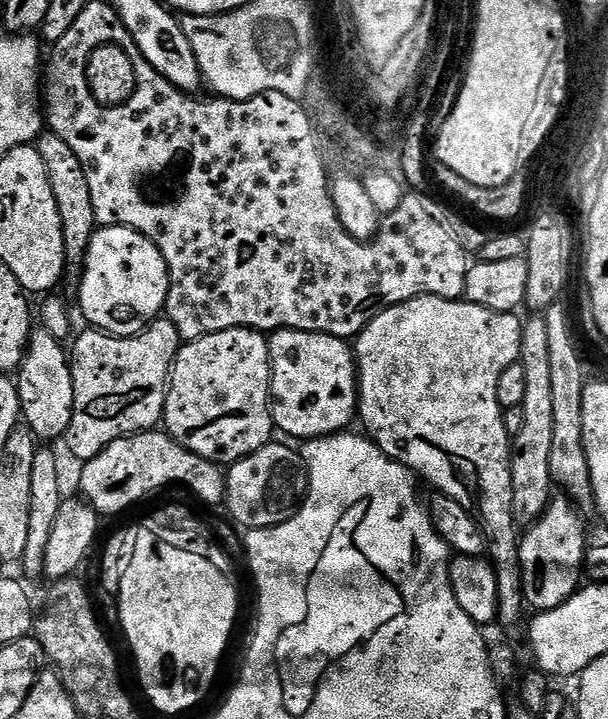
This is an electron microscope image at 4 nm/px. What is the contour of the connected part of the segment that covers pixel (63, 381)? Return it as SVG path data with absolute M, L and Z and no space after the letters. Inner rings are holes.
M45 330L33 331L30 336L30 343L24 354L24 361L18 369L18 377L15 381L16 389L20 395L20 411L22 420L27 427L31 428L33 437L37 441L56 440L65 435L72 421L72 411L74 410L74 378L72 377L72 365L69 353L64 348L61 341L56 340Z

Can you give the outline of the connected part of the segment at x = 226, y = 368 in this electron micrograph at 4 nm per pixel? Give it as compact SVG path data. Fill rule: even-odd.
M231 328L215 332L209 336L203 336L197 340L189 340L176 354L176 360L172 364L172 374L168 381L168 395L164 398L164 414L162 417L163 427L169 436L174 437L183 448L198 454L207 460L213 460L221 466L231 466L236 461L246 458L257 452L262 446L266 446L273 439L274 421L272 408L270 407L270 385L272 382L272 363L268 357L268 340L261 333L250 328Z

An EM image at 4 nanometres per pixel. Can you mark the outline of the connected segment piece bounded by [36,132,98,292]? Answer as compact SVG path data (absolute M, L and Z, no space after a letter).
M53 132L43 133L36 142L42 160L47 163L48 177L51 189L54 190L55 202L58 203L59 217L62 218L63 242L65 254L65 275L63 287L72 292L79 291L83 276L83 260L92 236L97 228L96 215L92 204L90 188L84 173L84 168L74 154L69 144Z

